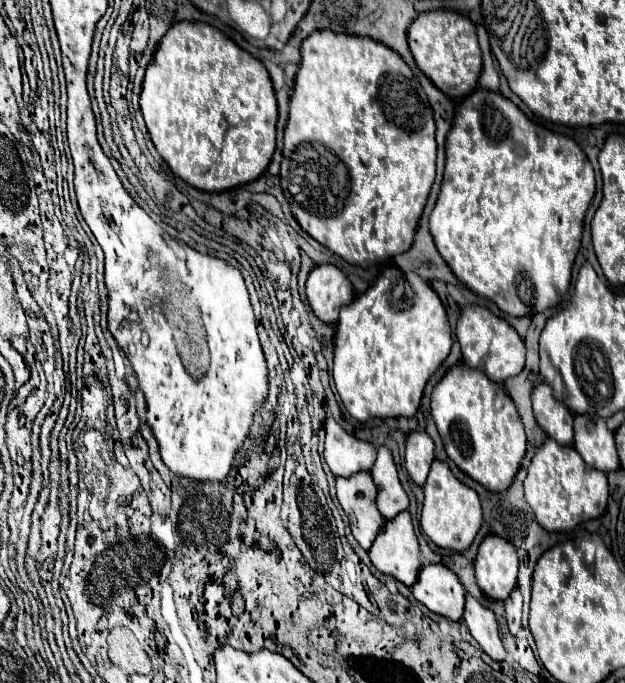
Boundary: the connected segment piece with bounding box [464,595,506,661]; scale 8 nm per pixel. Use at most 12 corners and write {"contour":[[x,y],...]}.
{"contour":[[466,595],[464,623],[482,651],[506,661],[490,609]]}

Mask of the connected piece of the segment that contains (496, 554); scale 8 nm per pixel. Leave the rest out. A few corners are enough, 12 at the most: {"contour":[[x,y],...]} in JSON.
{"contour":[[498,535],[480,543],[478,587],[508,599],[518,575],[516,547]]}

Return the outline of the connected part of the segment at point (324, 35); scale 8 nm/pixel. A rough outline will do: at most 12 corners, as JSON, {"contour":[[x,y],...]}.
{"contour":[[314,31],[282,191],[348,263],[408,251],[436,125],[404,59]]}

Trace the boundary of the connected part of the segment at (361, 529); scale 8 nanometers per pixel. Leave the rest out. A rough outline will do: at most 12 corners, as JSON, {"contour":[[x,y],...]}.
{"contour":[[370,473],[336,479],[352,535],[368,551],[386,519]]}

